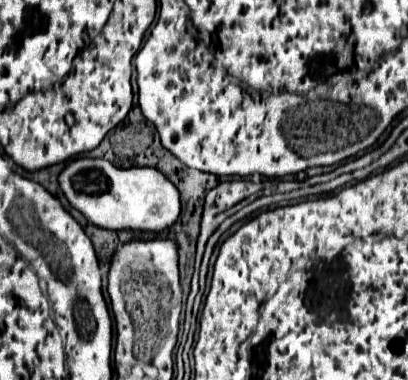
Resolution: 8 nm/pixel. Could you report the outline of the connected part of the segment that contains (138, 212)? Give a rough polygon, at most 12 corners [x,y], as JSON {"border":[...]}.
{"border":[[76,158],[58,178],[106,230],[162,232],[178,188],[156,168]]}

